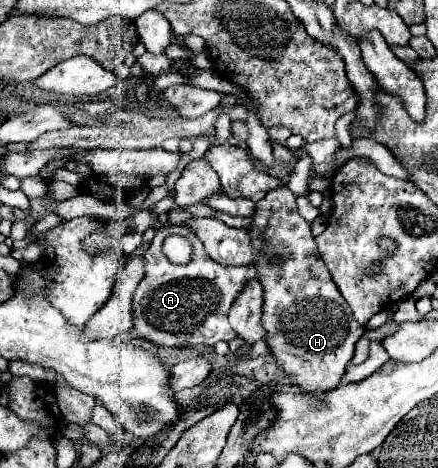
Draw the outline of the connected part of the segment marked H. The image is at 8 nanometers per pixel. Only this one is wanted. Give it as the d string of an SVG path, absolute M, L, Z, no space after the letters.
M281 186L277 190L271 190L261 202L257 202L257 214L253 216L253 244L257 246L259 258L255 262L259 272L259 282L265 290L265 304L263 304L263 328L267 330L267 342L271 346L271 352L275 354L281 368L291 376L295 384L299 384L307 392L325 392L339 384L341 376L345 374L345 368L349 360L353 358L355 344L365 332L365 328L351 316L349 304L339 294L337 286L333 284L329 270L325 268L323 260L317 254L317 246L311 234L311 226L307 220L303 220L297 212L295 194Z

